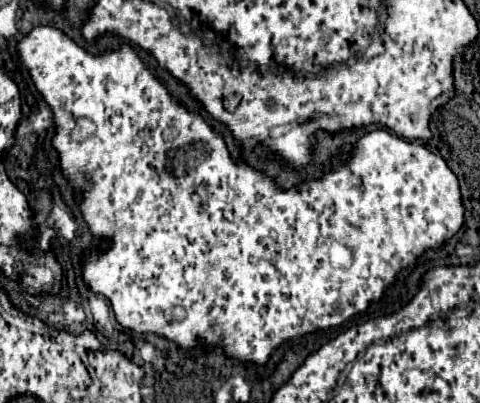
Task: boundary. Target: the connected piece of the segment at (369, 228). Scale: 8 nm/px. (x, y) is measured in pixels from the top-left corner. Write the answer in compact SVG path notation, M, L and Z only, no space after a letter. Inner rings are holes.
M38 26L18 44L18 54L24 66L30 70L30 76L38 92L44 96L44 100L54 112L56 136L52 140L52 146L60 154L60 164L64 174L80 190L80 196L82 196L80 210L88 222L90 232L94 234L94 246L98 246L102 238L112 240L112 248L108 252L98 252L98 248L94 248L86 256L86 264L82 268L84 282L94 292L104 294L112 302L116 320L124 328L130 328L136 332L162 334L164 338L174 340L190 354L200 352L204 344L220 344L224 352L232 358L264 364L270 358L270 354L276 350L276 346L280 346L284 340L290 340L294 336L304 336L316 330L326 330L330 326L338 326L346 322L348 316L364 312L372 300L382 298L384 290L394 282L396 274L404 266L412 264L428 248L442 246L446 238L454 236L464 224L464 206L460 200L458 178L448 168L444 158L436 156L434 152L430 152L420 144L406 142L398 136L392 136L388 130L372 130L362 138L358 138L356 146L350 150L352 152L350 158L342 166L336 166L330 170L330 164L328 164L322 176L302 182L302 190L298 186L290 190L280 190L274 184L270 186L270 174L252 168L242 158L232 158L222 134L214 130L200 114L186 110L178 100L174 100L166 84L152 74L152 70L142 62L142 58L130 44L120 44L114 50L92 54L82 46L78 46L62 30L52 26ZM332 242L342 242L352 248L354 264L348 270L330 266L328 248Z

